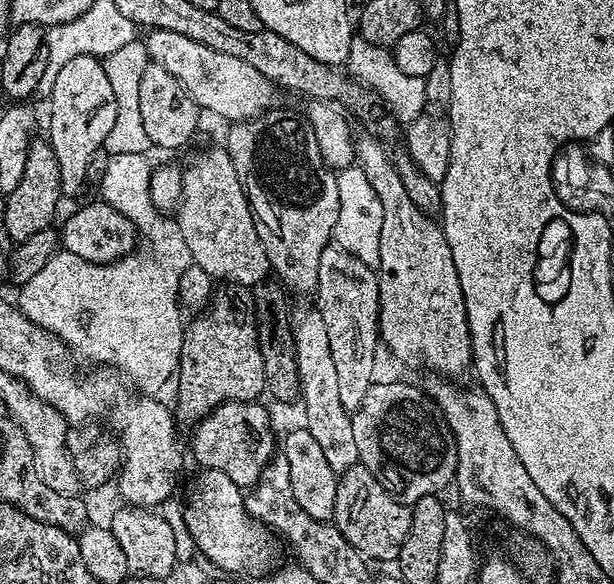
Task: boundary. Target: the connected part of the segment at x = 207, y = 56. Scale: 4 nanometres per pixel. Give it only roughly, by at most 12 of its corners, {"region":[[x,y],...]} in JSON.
{"region":[[148,33],[147,56],[198,109],[255,120],[275,85],[243,58]]}

